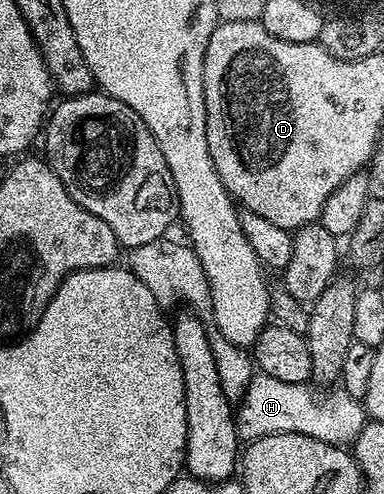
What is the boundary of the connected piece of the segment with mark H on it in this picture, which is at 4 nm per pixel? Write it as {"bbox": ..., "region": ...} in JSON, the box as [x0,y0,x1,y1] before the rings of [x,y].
{"bbox":[235,374,366,446],"region":[[[263,374],[253,375],[244,399],[235,413],[236,430],[245,441],[251,442],[270,434],[298,433],[318,438],[328,444],[344,446],[353,443],[366,423],[366,413],[361,401],[334,388],[328,397],[314,392],[309,385],[278,382]]]}

